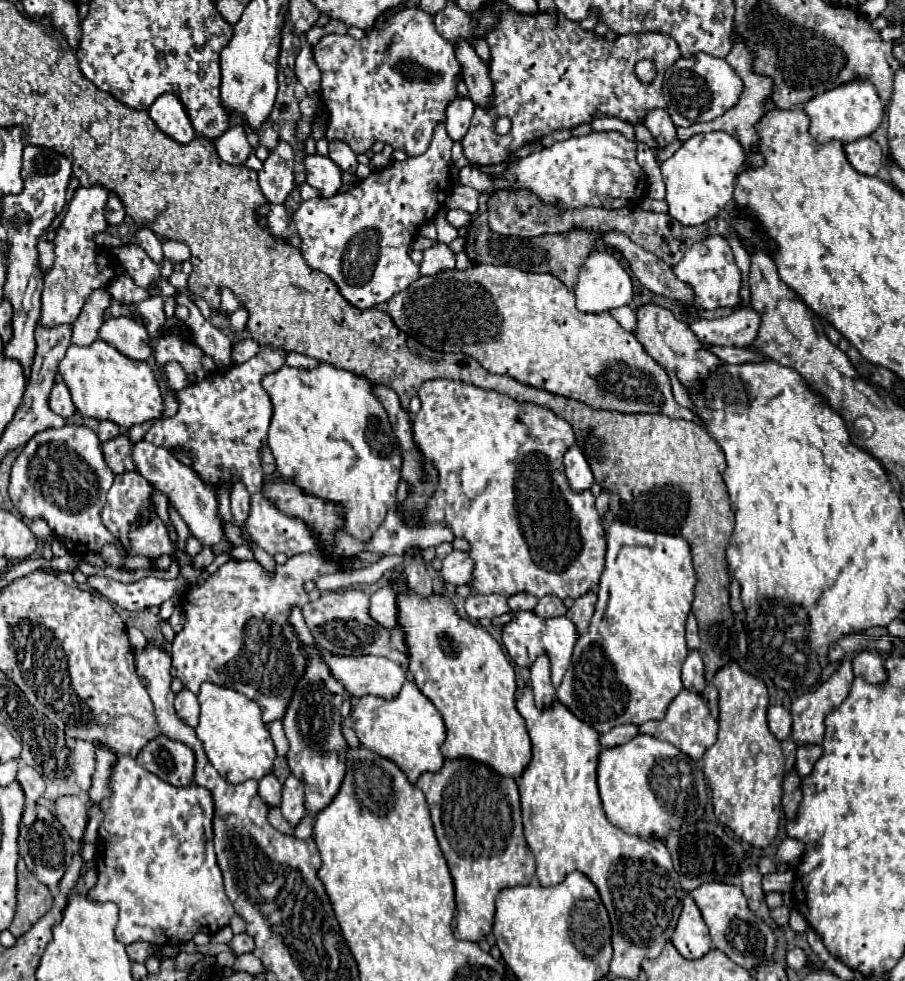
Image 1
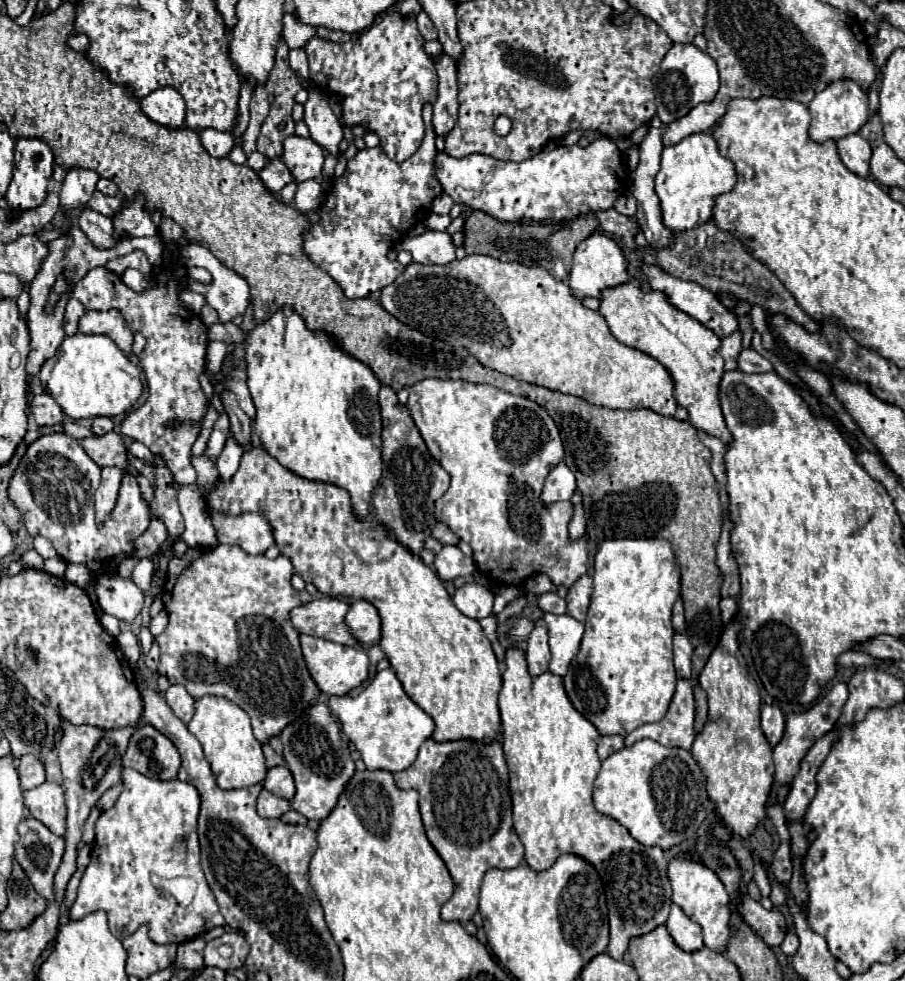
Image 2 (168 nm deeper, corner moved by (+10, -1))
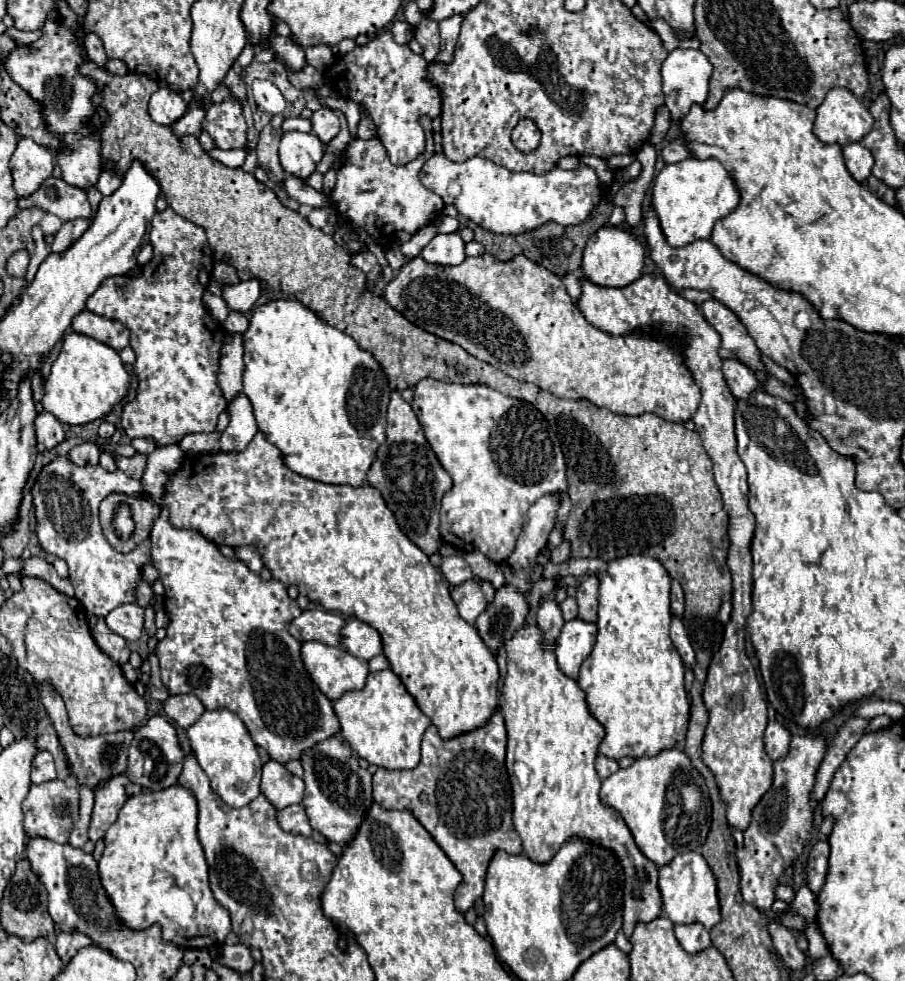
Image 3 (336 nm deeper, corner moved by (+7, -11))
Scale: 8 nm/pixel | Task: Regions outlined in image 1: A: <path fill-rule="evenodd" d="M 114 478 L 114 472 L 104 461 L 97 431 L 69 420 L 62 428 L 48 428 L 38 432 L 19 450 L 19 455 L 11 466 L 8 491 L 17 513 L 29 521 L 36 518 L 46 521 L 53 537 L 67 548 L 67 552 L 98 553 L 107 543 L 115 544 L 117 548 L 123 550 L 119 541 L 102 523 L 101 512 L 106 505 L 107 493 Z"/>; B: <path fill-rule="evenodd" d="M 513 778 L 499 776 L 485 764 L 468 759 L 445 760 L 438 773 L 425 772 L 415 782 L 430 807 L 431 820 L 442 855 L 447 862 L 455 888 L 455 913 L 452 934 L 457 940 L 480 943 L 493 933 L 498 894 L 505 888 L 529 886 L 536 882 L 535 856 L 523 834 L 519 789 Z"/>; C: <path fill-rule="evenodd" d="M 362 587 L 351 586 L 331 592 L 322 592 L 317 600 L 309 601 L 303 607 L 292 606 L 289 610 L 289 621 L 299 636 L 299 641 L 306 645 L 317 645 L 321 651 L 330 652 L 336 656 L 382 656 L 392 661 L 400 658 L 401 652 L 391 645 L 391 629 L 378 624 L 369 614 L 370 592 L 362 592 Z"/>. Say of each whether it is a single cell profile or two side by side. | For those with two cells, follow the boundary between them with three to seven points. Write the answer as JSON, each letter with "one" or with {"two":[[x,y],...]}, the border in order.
{"A":"one","B":"one","C":{"two":[[301,607],[303,620],[315,644]]}}

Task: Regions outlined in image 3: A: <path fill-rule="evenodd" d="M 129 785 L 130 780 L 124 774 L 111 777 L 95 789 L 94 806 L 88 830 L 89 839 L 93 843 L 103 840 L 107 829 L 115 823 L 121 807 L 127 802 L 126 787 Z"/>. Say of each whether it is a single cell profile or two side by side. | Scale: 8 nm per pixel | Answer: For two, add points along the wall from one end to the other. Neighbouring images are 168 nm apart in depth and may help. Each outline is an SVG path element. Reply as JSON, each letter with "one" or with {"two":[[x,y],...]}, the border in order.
{"A":"one"}

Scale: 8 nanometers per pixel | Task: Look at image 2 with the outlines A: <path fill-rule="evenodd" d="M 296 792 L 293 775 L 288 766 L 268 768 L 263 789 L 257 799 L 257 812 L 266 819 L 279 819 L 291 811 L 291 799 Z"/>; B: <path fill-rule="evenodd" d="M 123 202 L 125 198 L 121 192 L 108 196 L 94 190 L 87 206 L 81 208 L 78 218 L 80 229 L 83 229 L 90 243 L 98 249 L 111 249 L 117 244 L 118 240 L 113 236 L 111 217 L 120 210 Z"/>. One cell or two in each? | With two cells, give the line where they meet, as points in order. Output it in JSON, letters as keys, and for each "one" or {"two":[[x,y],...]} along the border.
{"A":{"two":[[263,788],[265,787],[276,796],[290,800]]},"B":{"two":[[86,206],[98,210],[110,217]]}}

